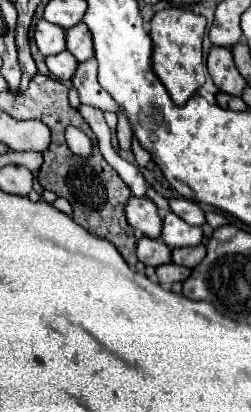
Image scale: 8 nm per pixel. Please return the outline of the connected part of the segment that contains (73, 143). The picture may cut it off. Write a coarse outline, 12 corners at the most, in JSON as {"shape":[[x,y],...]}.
{"shape":[[76,127],[66,129],[72,153],[88,157],[92,141]]}

